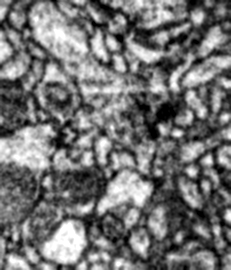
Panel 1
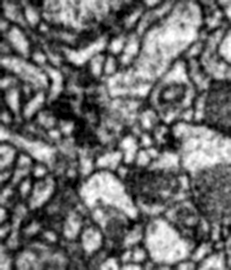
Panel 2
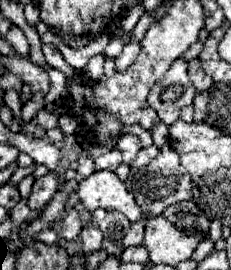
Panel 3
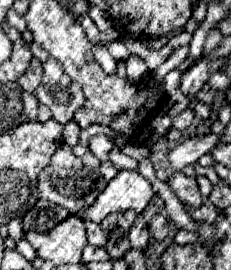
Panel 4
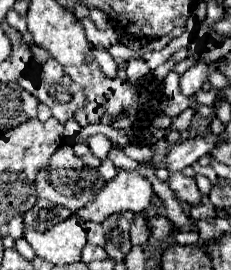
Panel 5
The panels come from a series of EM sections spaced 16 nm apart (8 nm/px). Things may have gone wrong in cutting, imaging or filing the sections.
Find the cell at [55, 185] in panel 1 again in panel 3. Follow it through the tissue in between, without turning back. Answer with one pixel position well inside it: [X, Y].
[163, 183]

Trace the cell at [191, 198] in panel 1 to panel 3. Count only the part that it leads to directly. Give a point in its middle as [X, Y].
[45, 188]

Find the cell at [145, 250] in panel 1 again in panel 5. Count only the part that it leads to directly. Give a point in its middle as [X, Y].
[140, 233]

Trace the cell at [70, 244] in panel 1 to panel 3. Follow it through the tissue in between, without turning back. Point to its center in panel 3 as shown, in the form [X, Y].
[167, 246]

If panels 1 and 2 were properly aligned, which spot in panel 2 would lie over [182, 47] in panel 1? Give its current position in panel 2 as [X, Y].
[48, 47]

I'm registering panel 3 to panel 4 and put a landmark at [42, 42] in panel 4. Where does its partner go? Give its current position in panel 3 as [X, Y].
[188, 42]

